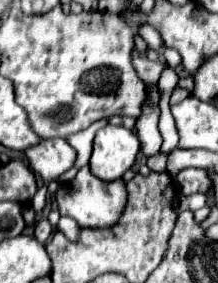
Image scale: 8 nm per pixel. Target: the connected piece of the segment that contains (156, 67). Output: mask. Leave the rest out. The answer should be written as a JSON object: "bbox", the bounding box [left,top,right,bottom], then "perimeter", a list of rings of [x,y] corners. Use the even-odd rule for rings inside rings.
{"bbox":[133,44,166,83],"perimeter":[[[163,44],[159,51],[159,57],[157,61],[149,61],[149,59],[143,59],[139,57],[139,51],[133,49],[133,67],[137,69],[137,75],[147,83],[147,81],[157,81],[159,75],[161,75],[161,69],[163,69],[163,63],[165,63],[164,51],[166,46]]]}

